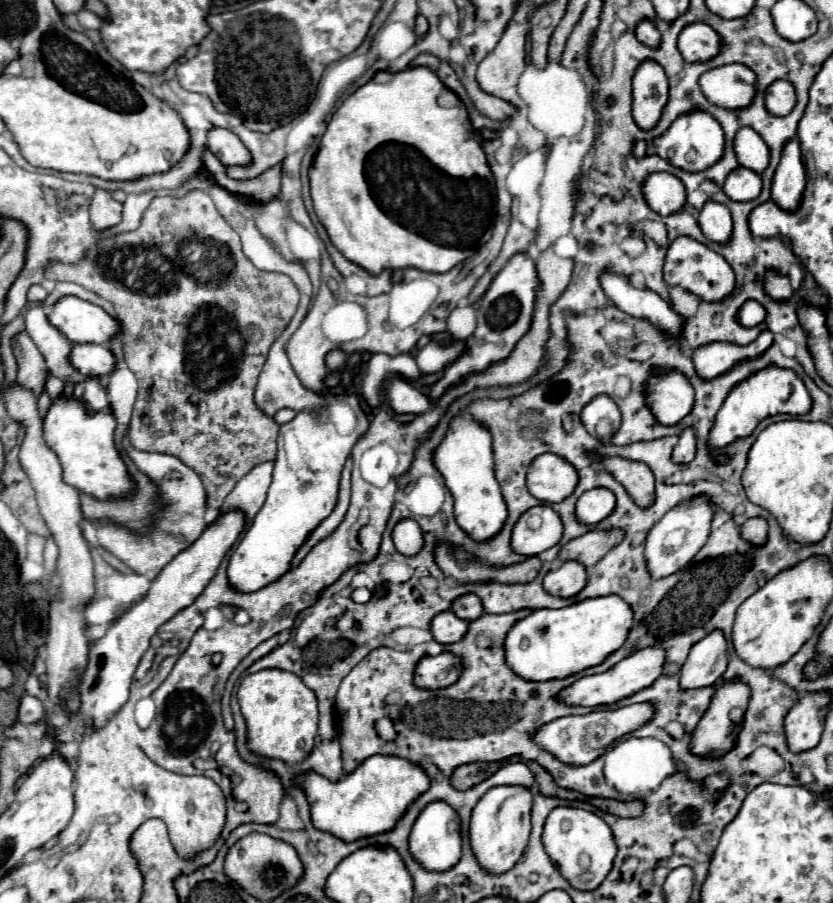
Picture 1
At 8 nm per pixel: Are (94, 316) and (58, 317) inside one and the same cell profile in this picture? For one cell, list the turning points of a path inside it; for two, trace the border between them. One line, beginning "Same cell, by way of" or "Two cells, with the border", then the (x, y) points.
Same cell, by way of (69, 312)

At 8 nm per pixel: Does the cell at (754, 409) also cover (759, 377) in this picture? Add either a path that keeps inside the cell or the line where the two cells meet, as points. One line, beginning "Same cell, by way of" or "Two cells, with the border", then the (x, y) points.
Same cell, by way of (759, 393)

